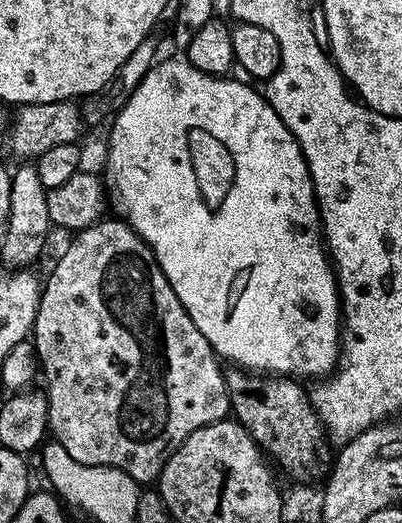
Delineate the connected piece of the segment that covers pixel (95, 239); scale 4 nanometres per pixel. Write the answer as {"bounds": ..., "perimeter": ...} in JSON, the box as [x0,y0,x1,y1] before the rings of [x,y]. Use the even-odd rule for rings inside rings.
{"bounds":[32,220,231,484],"perimeter":[[[99,220],[88,228],[78,230],[71,237],[75,238],[67,244],[66,251],[59,256],[50,279],[47,277],[42,287],[42,299],[34,321],[32,341],[34,350],[38,353],[41,373],[43,375],[46,373],[44,393],[50,421],[48,430],[53,441],[58,442],[64,448],[64,452],[72,456],[72,460],[84,464],[87,468],[108,466],[112,470],[123,470],[129,478],[139,484],[150,484],[161,474],[162,466],[172,456],[172,452],[176,452],[176,448],[180,448],[180,444],[184,444],[184,440],[188,440],[188,436],[192,436],[196,428],[204,428],[213,422],[223,421],[231,413],[230,397],[226,391],[223,367],[218,367],[220,365],[218,355],[208,344],[208,340],[204,340],[204,332],[200,332],[200,328],[192,324],[192,316],[188,316],[176,292],[172,292],[172,284],[168,284],[152,248],[127,222],[106,221]]]}

